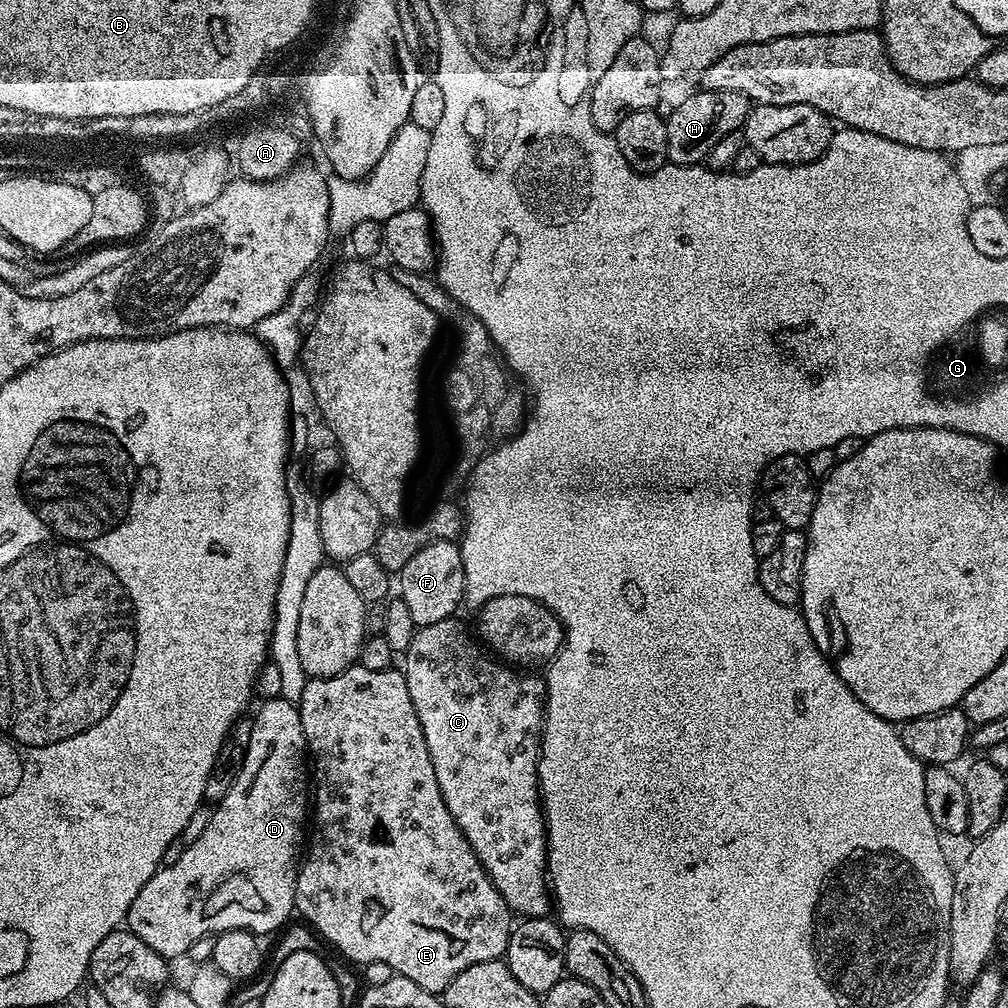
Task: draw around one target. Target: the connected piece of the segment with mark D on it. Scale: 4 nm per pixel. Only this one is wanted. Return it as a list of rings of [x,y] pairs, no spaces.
[[[275,699],[266,701],[257,710],[256,716],[254,715],[252,733],[250,734],[250,746],[244,751],[242,770],[238,774],[238,778],[234,778],[234,786],[230,786],[226,798],[222,798],[219,804],[212,808],[212,816],[205,819],[202,834],[198,834],[198,838],[194,838],[194,842],[183,849],[185,852],[173,864],[168,862],[160,867],[150,878],[150,882],[146,882],[146,886],[142,886],[142,890],[138,890],[138,898],[134,898],[134,902],[130,906],[126,921],[127,931],[133,932],[138,938],[142,938],[142,942],[146,942],[146,946],[150,946],[150,950],[154,950],[162,957],[187,957],[190,946],[194,946],[194,942],[198,942],[198,938],[216,936],[221,932],[229,932],[230,930],[242,930],[244,928],[248,932],[257,934],[276,931],[276,933],[279,933],[289,923],[288,915],[293,915],[296,907],[298,861],[302,856],[302,845],[306,840],[306,821],[310,816],[310,776],[309,773],[308,776],[304,773],[304,760],[306,764],[308,743],[302,730],[302,718],[300,717],[299,707],[291,700]]]

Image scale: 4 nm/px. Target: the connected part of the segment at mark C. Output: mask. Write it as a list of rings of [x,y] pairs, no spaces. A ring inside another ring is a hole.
[[[453,618],[416,629],[410,646],[402,654],[410,702],[414,702],[414,714],[418,714],[422,738],[426,738],[426,750],[430,750],[430,762],[434,762],[438,790],[442,790],[446,810],[458,822],[458,830],[470,842],[478,862],[513,913],[520,918],[544,918],[550,912],[550,888],[546,883],[548,827],[544,824],[540,799],[540,737],[546,684],[541,677],[539,680],[515,672],[507,668],[512,666],[493,658],[475,639],[468,637],[467,630],[458,621]]]

